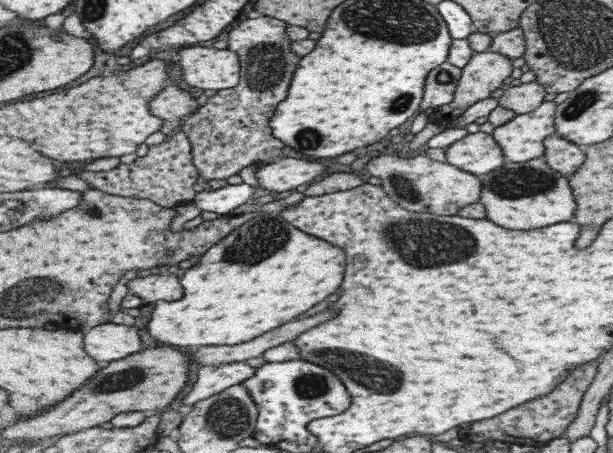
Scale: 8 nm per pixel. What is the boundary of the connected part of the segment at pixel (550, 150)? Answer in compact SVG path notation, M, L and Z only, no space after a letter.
M551 135L544 141L545 155L542 159L549 164L553 170L561 174L573 174L585 160L585 148L579 148L577 144L570 143L560 136Z

